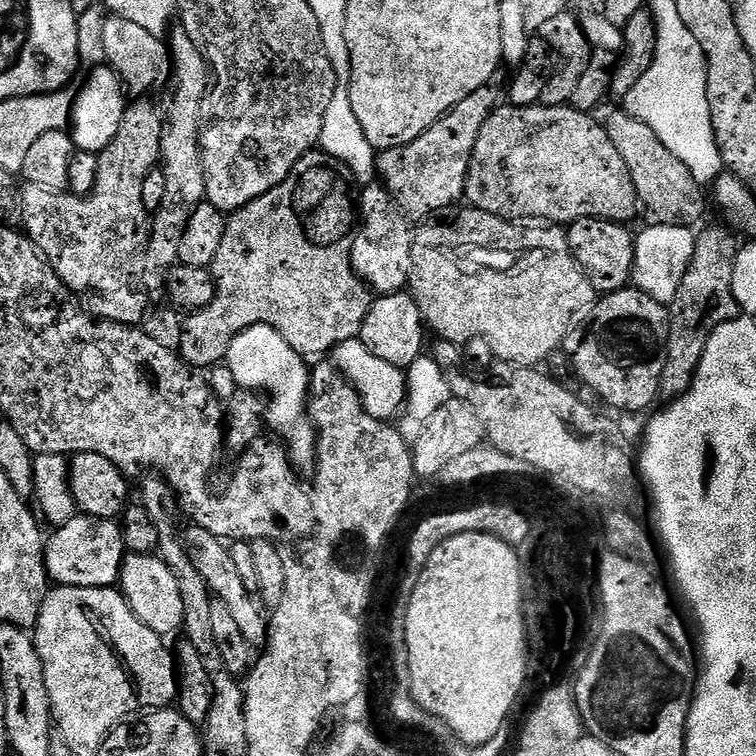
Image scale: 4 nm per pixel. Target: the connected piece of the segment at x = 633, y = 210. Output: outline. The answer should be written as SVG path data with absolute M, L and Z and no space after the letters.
M543 102L534 104L530 108L496 107L490 114L490 118L482 122L482 130L478 130L478 142L474 142L474 154L470 158L470 170L464 187L467 203L473 209L503 216L505 220L513 222L547 222L552 226L567 226L582 218L598 218L615 224L632 222L640 212L640 199L634 190L634 178L630 178L630 170L626 170L626 162L622 162L622 154L618 154L614 142L610 142L607 127L601 121L599 124L596 118L595 115L579 112L577 108L571 106L550 106Z

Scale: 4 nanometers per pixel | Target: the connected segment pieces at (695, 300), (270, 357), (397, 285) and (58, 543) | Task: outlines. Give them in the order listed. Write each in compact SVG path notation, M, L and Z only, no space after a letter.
M723 227L708 228L697 235L694 258L690 258L686 278L682 278L682 286L678 286L678 294L670 305L672 333L668 339L668 357L660 383L661 393L665 397L668 395L668 398L687 392L714 330L741 313L736 304L736 292L732 289L738 243L732 237L733 229Z
M255 324L242 330L230 342L226 365L228 372L239 387L250 388L253 392L266 394L266 424L286 445L290 459L297 469L311 469L316 463L317 431L312 417L308 415L310 399L310 368L305 357L294 349L269 324Z
M373 182L358 196L358 227L352 247L352 269L373 293L389 296L403 292L412 278L412 237L409 217L394 202L383 183Z
M77 514L74 518L70 518L70 522L66 522L66 526L55 529L51 533L53 536L49 535L47 537L44 546L44 569L48 571L49 581L53 585L62 588L116 588L120 583L120 568L124 565L124 557L126 555L126 549L124 547L124 539L120 533L120 525L116 520L99 520L93 516L86 516L83 514Z

